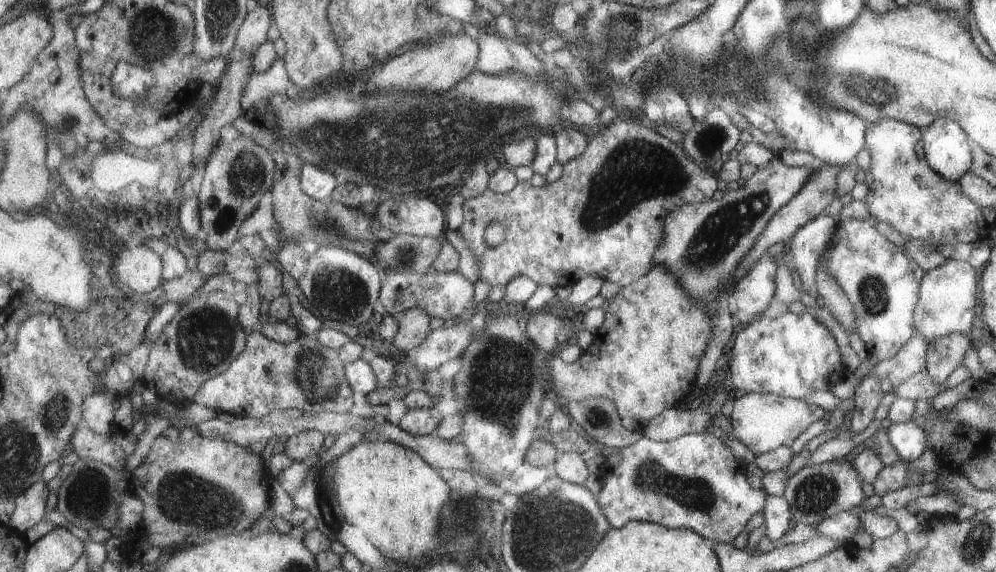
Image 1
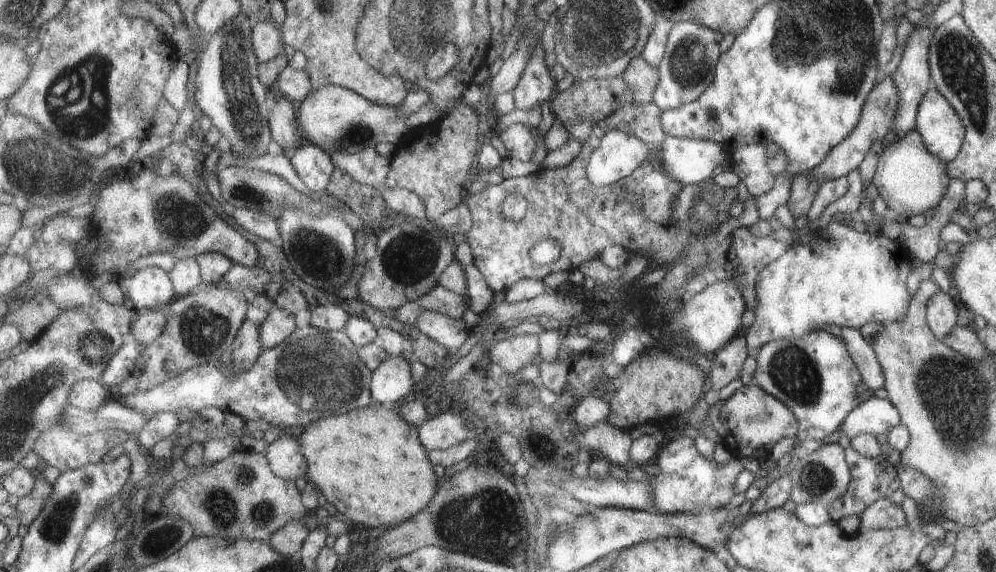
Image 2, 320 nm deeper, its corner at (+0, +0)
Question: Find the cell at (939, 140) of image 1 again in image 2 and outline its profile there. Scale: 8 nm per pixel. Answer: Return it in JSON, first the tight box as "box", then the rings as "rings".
{"box":[914,89,964,162],"rings":[[[935,89],[923,93],[915,113],[914,129],[925,150],[943,162],[949,162],[958,153],[964,135],[959,117]]]}

